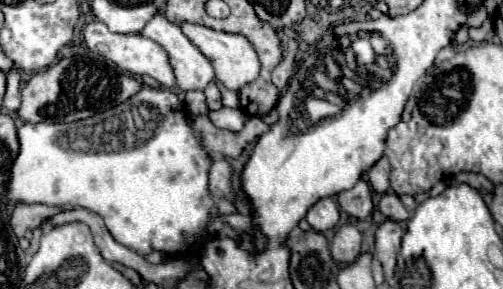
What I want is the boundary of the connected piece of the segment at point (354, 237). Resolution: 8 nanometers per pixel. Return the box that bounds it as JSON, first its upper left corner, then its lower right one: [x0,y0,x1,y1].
[330,224,362,264]

